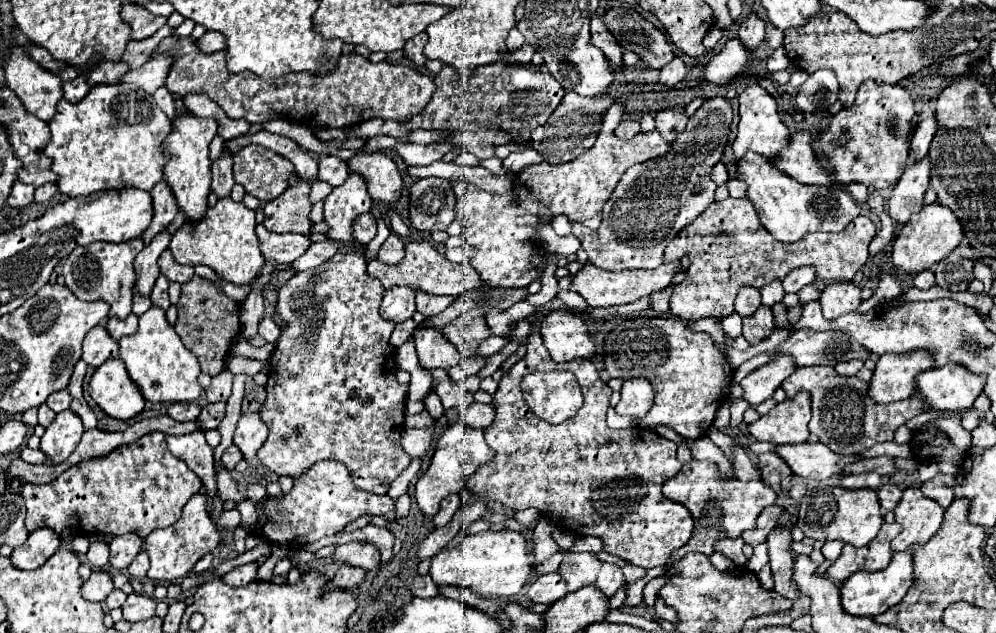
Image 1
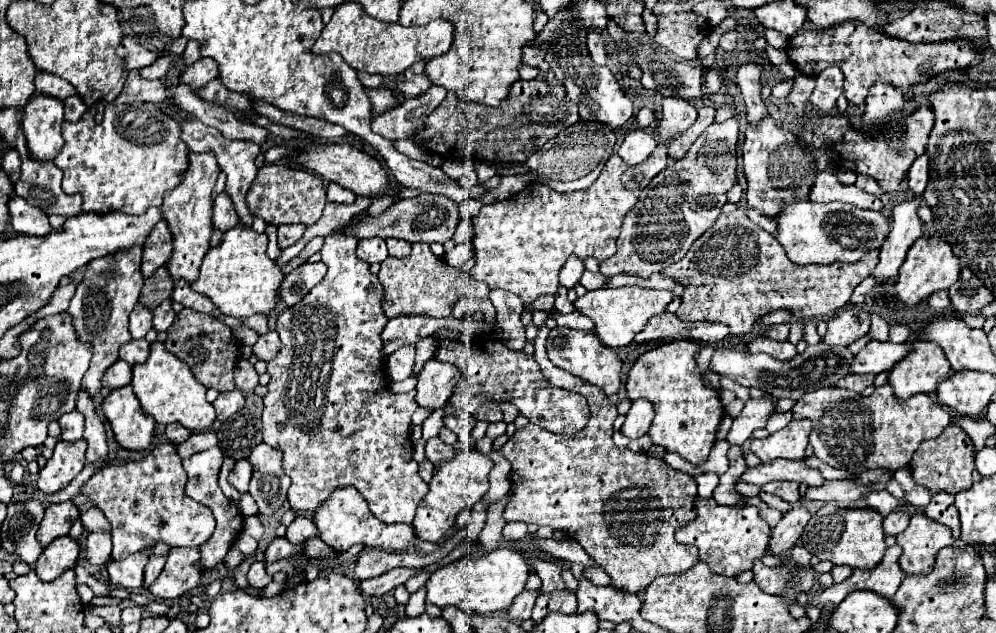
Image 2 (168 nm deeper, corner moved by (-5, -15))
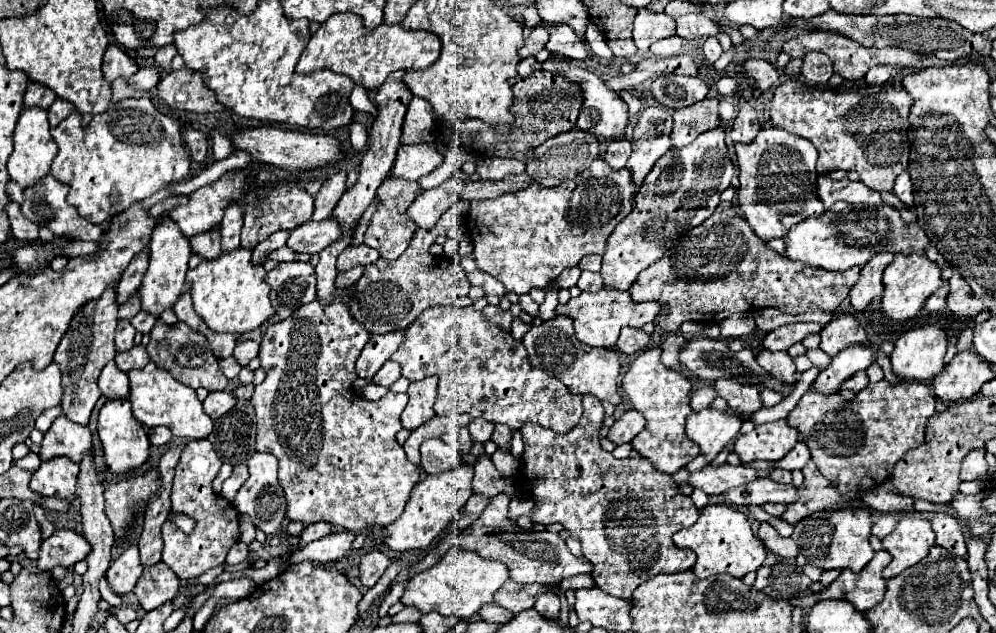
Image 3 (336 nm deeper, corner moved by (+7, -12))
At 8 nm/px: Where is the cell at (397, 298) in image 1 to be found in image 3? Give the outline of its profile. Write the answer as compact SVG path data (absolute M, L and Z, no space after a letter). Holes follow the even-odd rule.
M405 331L371 337L357 359L357 375L363 379L373 379L373 375L383 367L383 363L389 361L391 355L397 351L397 345L401 345L403 335Z

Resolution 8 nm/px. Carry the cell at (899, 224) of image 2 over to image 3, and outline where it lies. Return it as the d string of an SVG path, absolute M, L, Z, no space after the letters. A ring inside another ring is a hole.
M879 253L877 257L873 257L863 269L861 269L861 277L859 281L853 285L849 297L851 297L851 307L853 313L861 313L867 309L867 305L883 293L883 283L881 283L881 275L883 269L889 265L889 261L893 261L893 255L889 253Z

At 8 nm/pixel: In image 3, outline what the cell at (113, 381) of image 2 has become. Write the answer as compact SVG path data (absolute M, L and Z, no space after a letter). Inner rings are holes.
M115 361L107 363L99 377L99 389L107 399L127 399L129 397L129 377L121 373Z

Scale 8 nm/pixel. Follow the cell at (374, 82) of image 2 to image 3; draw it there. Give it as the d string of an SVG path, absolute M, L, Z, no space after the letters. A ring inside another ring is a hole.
M360 85L354 87L349 97L349 102L357 111L371 113L373 117L377 117L378 115L376 106L368 98L367 90Z

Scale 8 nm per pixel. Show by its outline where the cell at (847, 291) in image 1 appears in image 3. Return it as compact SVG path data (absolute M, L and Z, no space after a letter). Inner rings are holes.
M851 313L837 315L823 331L821 331L821 349L835 357L839 351L851 347L851 345L865 345L867 335L865 329L857 323L857 319Z

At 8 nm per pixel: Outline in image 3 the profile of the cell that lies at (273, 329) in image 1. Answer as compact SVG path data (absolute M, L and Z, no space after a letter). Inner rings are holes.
M243 341L243 343L237 343L237 347L233 351L233 359L241 367L245 367L245 365L249 365L251 359L257 357L257 353L259 353L259 343L255 343L255 341Z

